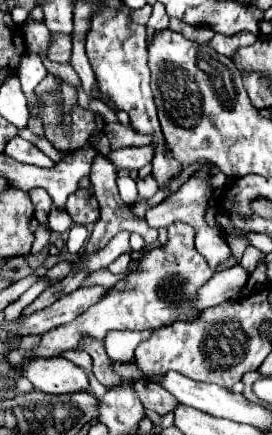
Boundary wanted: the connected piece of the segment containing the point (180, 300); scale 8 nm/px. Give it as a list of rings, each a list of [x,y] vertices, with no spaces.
[[[170,224],[168,244],[144,252],[144,256],[138,260],[140,270],[132,272],[124,282],[118,282],[114,292],[90,306],[74,322],[42,334],[40,340],[24,354],[30,358],[56,358],[68,350],[80,350],[80,340],[86,336],[102,340],[110,330],[154,330],[170,324],[170,320],[174,322],[180,314],[190,312],[190,300],[196,296],[196,290],[214,274],[206,258],[196,252],[194,236],[196,232],[190,224]]]

